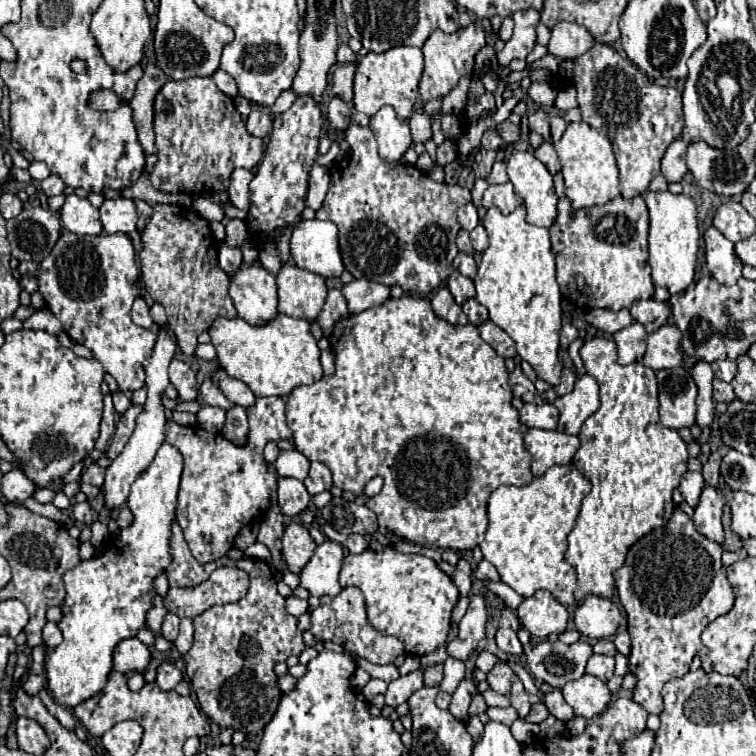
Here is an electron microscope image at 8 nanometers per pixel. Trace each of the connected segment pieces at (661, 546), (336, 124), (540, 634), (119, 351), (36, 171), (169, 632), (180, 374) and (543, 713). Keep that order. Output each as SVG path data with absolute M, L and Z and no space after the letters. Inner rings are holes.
M675 510L671 520L645 534L637 540L629 552L625 564L613 572L619 600L627 612L627 632L631 636L631 654L629 654L629 672L637 676L637 684L633 690L633 700L641 704L649 714L661 714L663 700L661 688L671 680L687 674L689 664L697 650L701 648L701 632L719 616L727 614L733 608L731 586L727 582L725 566L721 562L723 548L699 534L693 520L683 512Z
M335 96L335 98L329 102L327 120L329 120L329 126L331 126L331 128L335 128L335 130L347 130L349 120L351 120L351 110L349 110L347 102Z
M545 590L535 592L531 598L525 598L517 608L521 626L537 638L557 638L565 632L569 622L569 612Z
M63 232L39 268L39 292L47 308L59 318L73 342L93 352L105 372L117 380L121 392L135 392L145 386L143 364L147 350L155 344L155 332L135 326L131 320L131 304L141 294L140 283L127 234L77 236Z
M33 162L28 168L29 174L32 179L42 181L46 179L51 171L44 162Z
M167 612L167 616L165 616L165 620L163 620L163 628L161 628L161 636L165 638L165 640L175 640L177 638L177 634L179 634L179 618L175 616L175 614L171 614L171 612Z
M173 360L169 366L169 378L171 378L171 384L177 388L179 398L183 402L197 400L197 394L199 394L197 378L195 378L195 372L191 370L189 364L185 364L181 360Z
M535 702L535 704L531 706L531 712L525 716L525 720L527 720L527 722L541 724L541 722L543 722L547 716L549 716L549 710L547 710L547 706L545 706L543 702Z

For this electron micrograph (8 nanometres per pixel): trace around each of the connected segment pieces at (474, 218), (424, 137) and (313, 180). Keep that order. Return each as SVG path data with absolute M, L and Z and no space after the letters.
M471 202L465 204L463 208L459 208L459 210L457 210L457 216L459 216L459 224L461 224L461 228L465 228L465 230L469 230L469 232L479 224L477 208L475 208Z
M417 106L409 118L411 136L415 142L427 142L431 138L431 118L423 106Z
M313 164L311 174L309 174L309 190L307 190L305 206L313 208L313 210L319 210L327 190L329 190L329 174L327 174L327 170Z

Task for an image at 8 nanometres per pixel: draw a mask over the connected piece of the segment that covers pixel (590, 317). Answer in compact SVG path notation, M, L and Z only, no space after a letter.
M593 308L593 310L589 310L589 312L585 314L585 320L587 320L591 326L595 326L595 328L599 328L599 330L603 330L603 332L609 332L609 334L615 334L615 332L627 328L627 326L633 322L633 318L631 318L631 314L629 314L629 308L623 308L623 310L619 310L619 312Z

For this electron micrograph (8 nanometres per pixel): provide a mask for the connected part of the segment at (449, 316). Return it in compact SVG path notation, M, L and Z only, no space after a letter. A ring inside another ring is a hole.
M443 286L443 288L433 296L431 304L433 304L433 312L435 312L439 318L447 320L449 324L459 324L459 326L469 324L467 316L463 314L461 306L453 300L453 296L451 296L451 292L449 292L447 286Z

